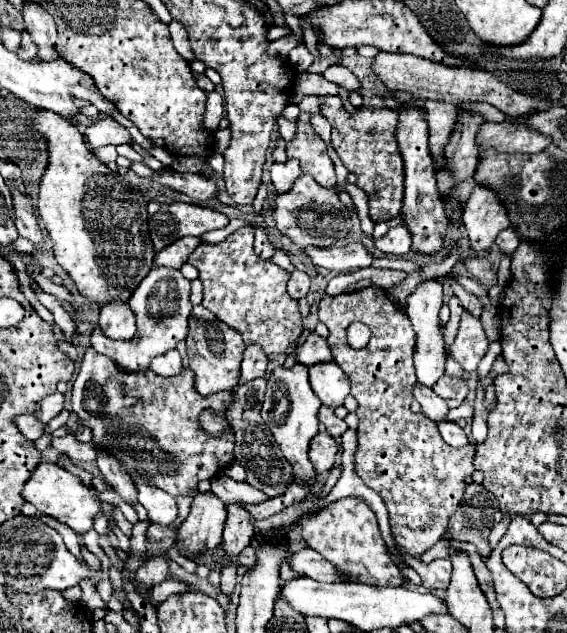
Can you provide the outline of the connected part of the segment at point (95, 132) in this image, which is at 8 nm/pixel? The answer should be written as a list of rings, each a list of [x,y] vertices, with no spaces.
[[[112,118],[94,122],[92,126],[88,126],[84,130],[84,136],[86,136],[88,148],[100,148],[100,146],[106,146],[106,144],[132,142],[130,132],[122,124],[118,124],[116,120],[112,120]]]

